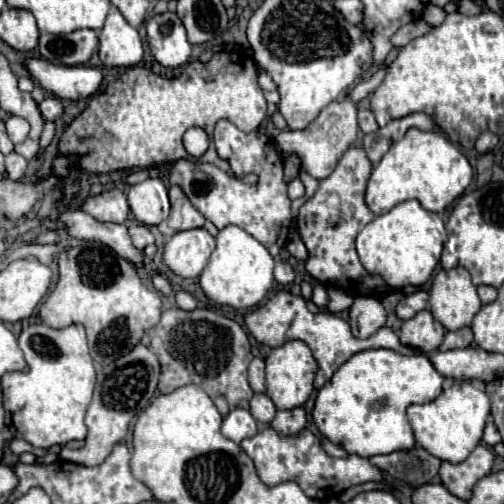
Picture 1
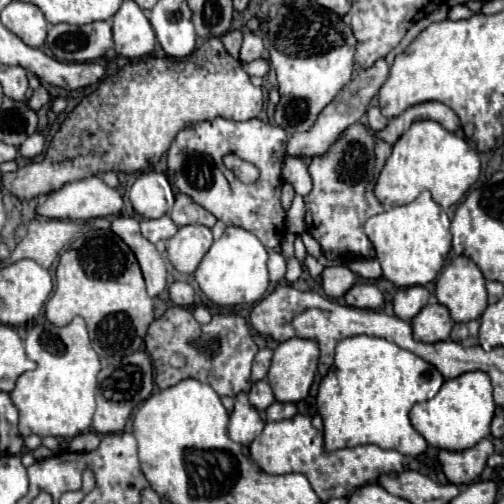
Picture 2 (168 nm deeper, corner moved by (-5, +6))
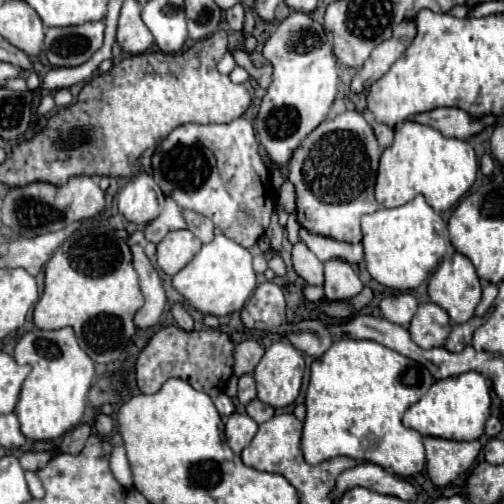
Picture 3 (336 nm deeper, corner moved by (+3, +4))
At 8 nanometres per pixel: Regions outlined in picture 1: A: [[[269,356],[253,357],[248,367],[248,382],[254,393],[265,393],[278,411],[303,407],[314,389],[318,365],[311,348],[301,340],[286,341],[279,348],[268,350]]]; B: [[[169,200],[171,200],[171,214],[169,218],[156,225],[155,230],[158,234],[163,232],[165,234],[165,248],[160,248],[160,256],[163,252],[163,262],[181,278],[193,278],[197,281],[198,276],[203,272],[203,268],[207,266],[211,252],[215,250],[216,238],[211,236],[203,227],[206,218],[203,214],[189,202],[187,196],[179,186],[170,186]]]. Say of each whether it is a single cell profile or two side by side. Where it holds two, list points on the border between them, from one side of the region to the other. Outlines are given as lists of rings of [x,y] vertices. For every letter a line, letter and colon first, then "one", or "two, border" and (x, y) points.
A: two, border (264, 357), (264, 375), (265, 392)
B: two, border (203, 228), (195, 227), (177, 231), (166, 238)

